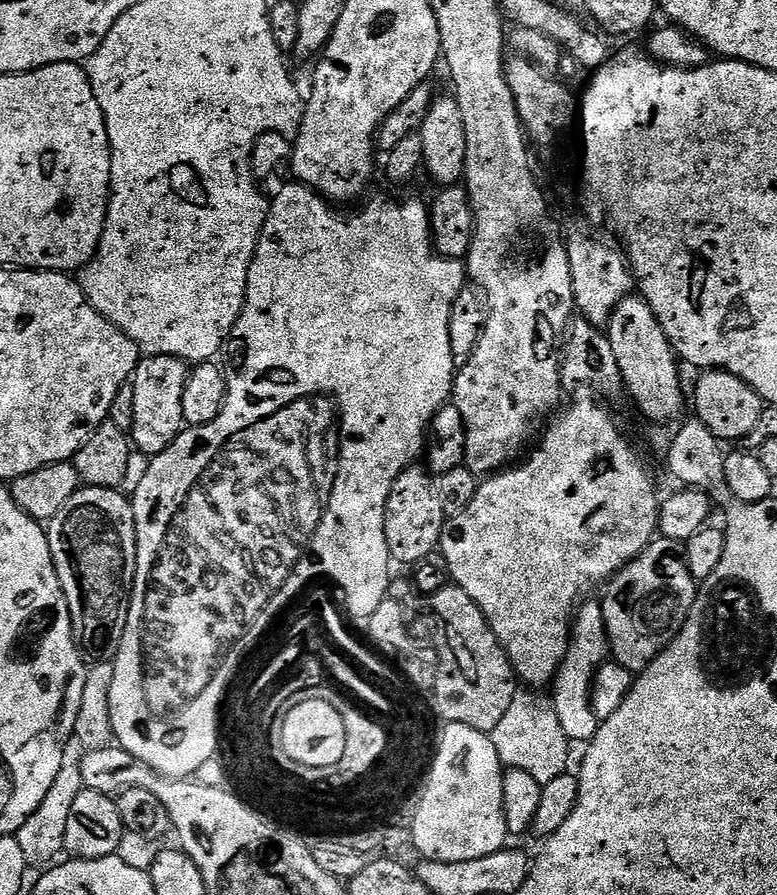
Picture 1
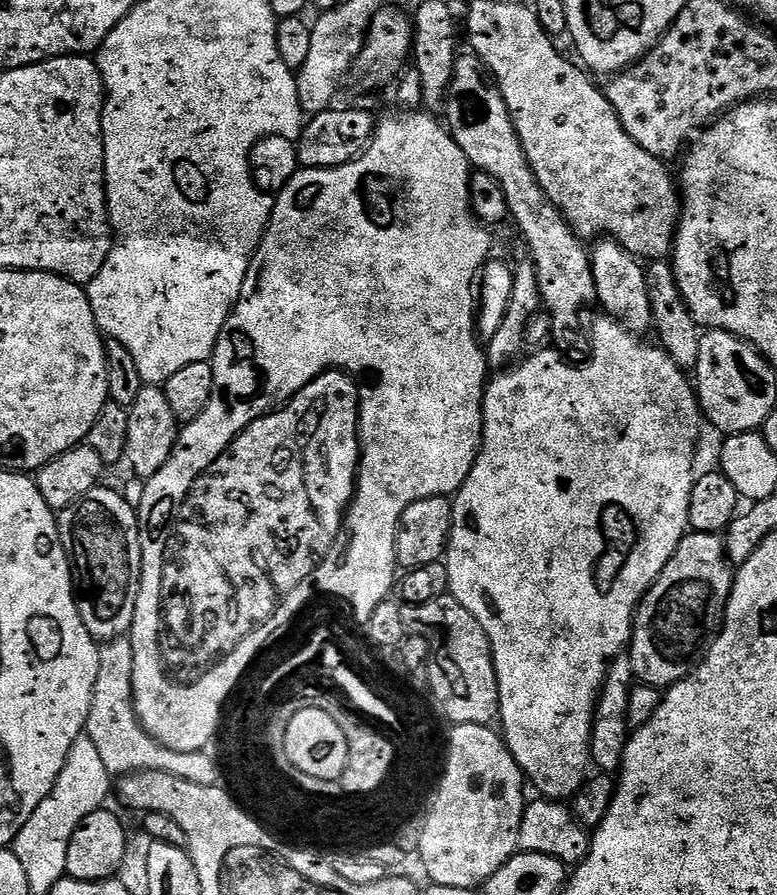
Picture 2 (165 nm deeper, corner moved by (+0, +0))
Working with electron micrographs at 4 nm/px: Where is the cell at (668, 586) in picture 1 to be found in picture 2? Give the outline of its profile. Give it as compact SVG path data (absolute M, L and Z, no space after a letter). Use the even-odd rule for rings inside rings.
M689 531L683 538L682 542L678 542L678 550L674 554L674 558L670 558L670 562L666 562L666 566L662 570L662 574L652 583L650 590L640 600L639 606L636 607L636 617L632 619L632 642L630 645L630 663L633 670L636 671L636 680L641 684L648 684L652 688L667 690L680 680L684 680L687 676L691 676L698 661L702 656L702 648L696 644L707 645L716 639L721 627L724 608L728 605L728 599L732 593L732 581L734 579L734 568L730 563L729 557L726 555L726 540L723 535L715 532L694 532Z

